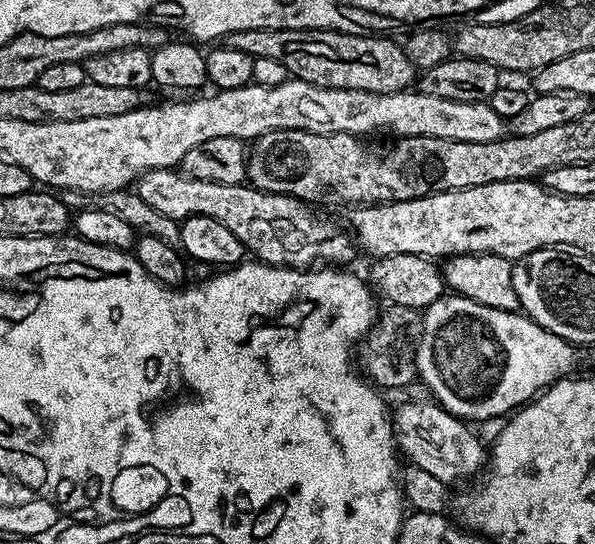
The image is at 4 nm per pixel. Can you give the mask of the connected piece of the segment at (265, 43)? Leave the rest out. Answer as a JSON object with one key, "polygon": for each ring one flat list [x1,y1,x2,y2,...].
{"polygon":[[243,30,229,34,226,44,230,48,238,48,238,52,246,52,251,58,267,56,269,60,279,60,286,64,291,77,315,86,389,94,409,89,417,81,418,71,406,56,403,45,399,41,391,42,388,38,391,37,343,34,341,30]]}

